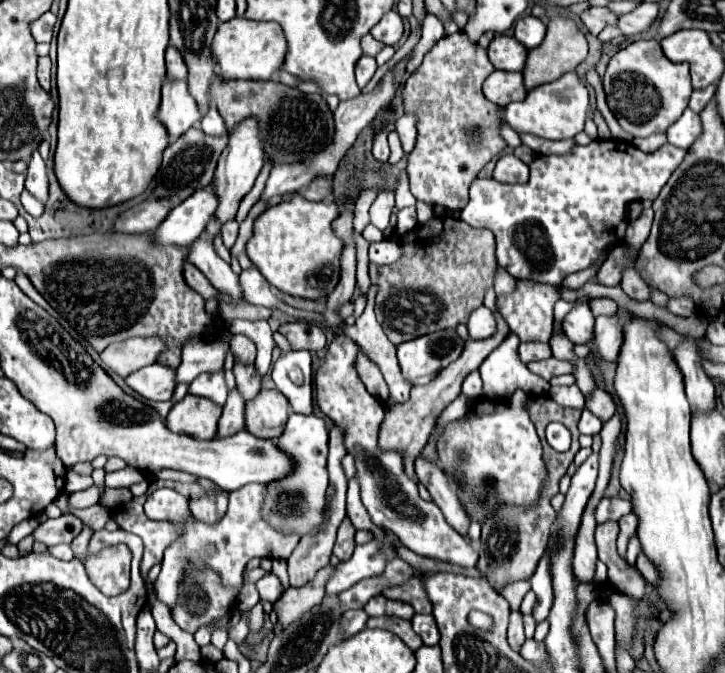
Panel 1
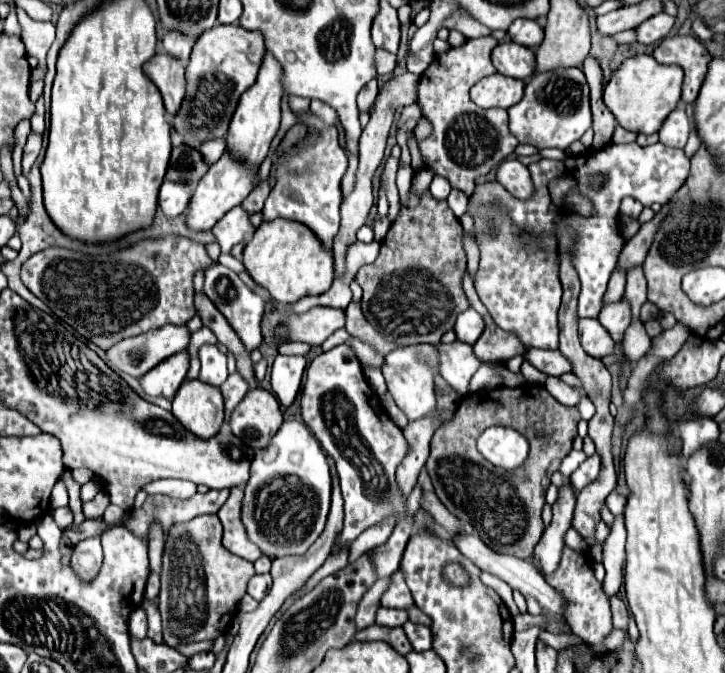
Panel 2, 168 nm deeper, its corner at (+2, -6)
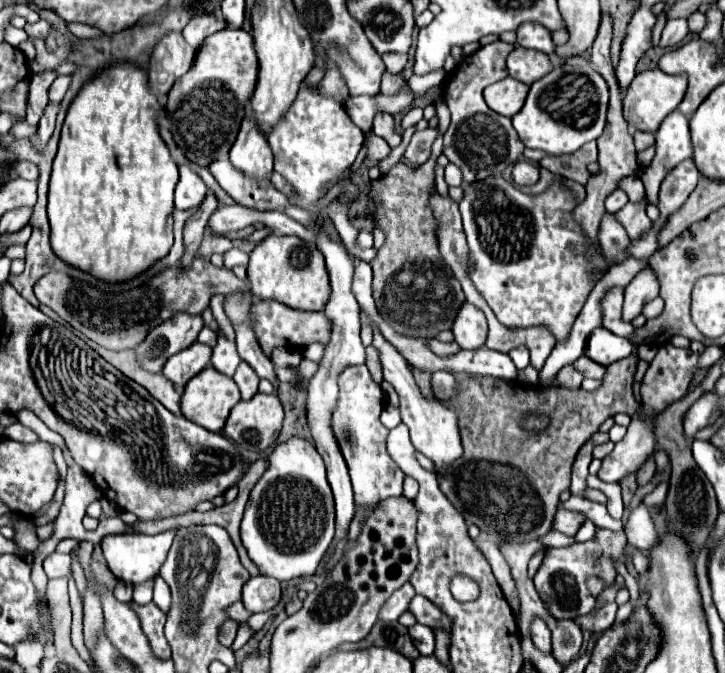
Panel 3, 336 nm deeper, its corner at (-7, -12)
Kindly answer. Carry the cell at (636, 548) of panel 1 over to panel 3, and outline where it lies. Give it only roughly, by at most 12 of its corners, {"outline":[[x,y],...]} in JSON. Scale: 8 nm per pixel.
{"outline":[[590,520],[578,528],[574,540],[586,542],[594,538],[594,526]]}

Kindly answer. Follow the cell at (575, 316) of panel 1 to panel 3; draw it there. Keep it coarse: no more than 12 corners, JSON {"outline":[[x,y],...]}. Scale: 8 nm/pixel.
{"outline":[[596,328],[586,356],[602,366],[626,358],[630,340]]}

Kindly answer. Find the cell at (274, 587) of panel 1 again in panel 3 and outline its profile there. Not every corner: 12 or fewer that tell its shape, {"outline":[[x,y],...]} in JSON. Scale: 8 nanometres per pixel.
{"outline":[[254,576],[242,588],[248,612],[266,612],[280,600],[280,582]]}

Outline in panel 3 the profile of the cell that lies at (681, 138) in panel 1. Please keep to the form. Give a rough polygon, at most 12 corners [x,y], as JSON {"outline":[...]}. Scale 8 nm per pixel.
{"outline":[[674,110],[656,132],[656,156],[638,172],[650,204],[664,176],[692,156],[688,118]]}

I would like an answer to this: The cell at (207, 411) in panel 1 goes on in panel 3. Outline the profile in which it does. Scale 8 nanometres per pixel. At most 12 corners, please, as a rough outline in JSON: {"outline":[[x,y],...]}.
{"outline":[[208,366],[186,384],[182,414],[220,432],[236,382]]}

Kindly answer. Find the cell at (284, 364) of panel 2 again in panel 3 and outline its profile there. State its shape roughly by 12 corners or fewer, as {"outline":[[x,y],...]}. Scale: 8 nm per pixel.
{"outline":[[276,348],[276,366],[298,366],[302,356],[292,348]]}

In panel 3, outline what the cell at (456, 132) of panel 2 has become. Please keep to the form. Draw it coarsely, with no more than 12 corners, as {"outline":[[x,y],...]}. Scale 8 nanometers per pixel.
{"outline":[[496,40],[446,78],[444,154],[464,182],[524,150],[482,90],[508,76],[514,44]]}

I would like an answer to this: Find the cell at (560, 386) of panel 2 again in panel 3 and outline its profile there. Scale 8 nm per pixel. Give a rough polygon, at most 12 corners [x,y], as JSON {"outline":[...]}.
{"outline":[[572,364],[560,368],[558,380],[564,388],[580,388],[584,376]]}

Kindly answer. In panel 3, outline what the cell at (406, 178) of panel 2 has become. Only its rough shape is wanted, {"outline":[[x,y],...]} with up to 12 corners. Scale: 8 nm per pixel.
{"outline":[[436,128],[414,132],[406,158],[424,164],[430,158],[432,142],[438,138]]}

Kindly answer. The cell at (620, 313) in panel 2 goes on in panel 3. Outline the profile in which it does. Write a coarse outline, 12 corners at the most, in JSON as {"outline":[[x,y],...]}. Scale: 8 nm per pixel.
{"outline":[[650,266],[624,290],[624,320],[658,296],[660,284]]}

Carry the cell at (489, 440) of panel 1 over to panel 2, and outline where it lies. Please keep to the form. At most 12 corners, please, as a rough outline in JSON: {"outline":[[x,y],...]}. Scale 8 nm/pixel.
{"outline":[[491,426],[477,450],[493,466],[515,470],[529,442],[509,426]]}

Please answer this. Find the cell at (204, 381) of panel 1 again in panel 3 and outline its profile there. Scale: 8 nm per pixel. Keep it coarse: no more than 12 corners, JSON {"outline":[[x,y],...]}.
{"outline":[[218,330],[212,366],[234,376],[240,356],[236,342]]}

